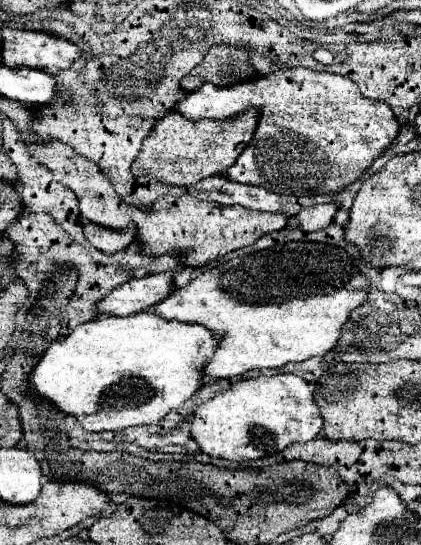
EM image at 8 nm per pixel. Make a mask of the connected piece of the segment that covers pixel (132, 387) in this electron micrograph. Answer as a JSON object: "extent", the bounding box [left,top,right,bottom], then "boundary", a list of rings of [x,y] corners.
{"extent":[26,312,216,432],"boundary":[[[152,312],[126,318],[98,316],[76,326],[68,336],[50,342],[44,356],[32,368],[26,384],[32,392],[56,404],[64,414],[74,416],[86,432],[124,430],[138,424],[158,424],[172,408],[186,402],[202,386],[202,366],[216,350],[216,336],[198,324],[160,320]]]}

